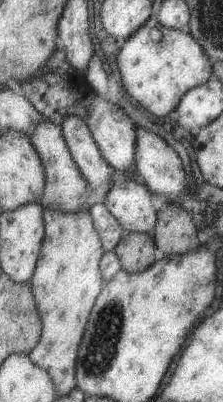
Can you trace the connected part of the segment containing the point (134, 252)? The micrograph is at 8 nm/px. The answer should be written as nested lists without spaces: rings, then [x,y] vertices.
[[[122,230],[113,252],[119,258],[120,269],[130,274],[148,268],[159,257],[151,234],[125,230]]]

